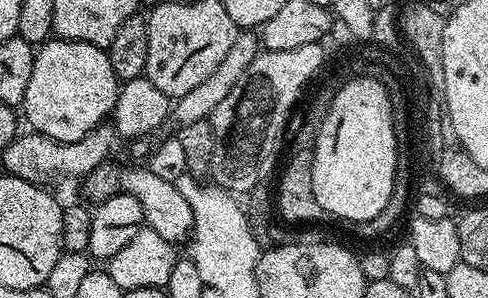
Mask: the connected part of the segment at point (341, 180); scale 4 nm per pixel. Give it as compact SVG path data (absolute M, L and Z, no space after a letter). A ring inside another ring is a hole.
M364 76L350 77L339 88L338 95L324 107L320 123L318 138L313 146L311 172L315 200L319 200L326 215L334 214L335 217L346 218L349 222L369 223L386 207L396 172L397 144L395 128L392 127L391 100L388 99L383 84Z

